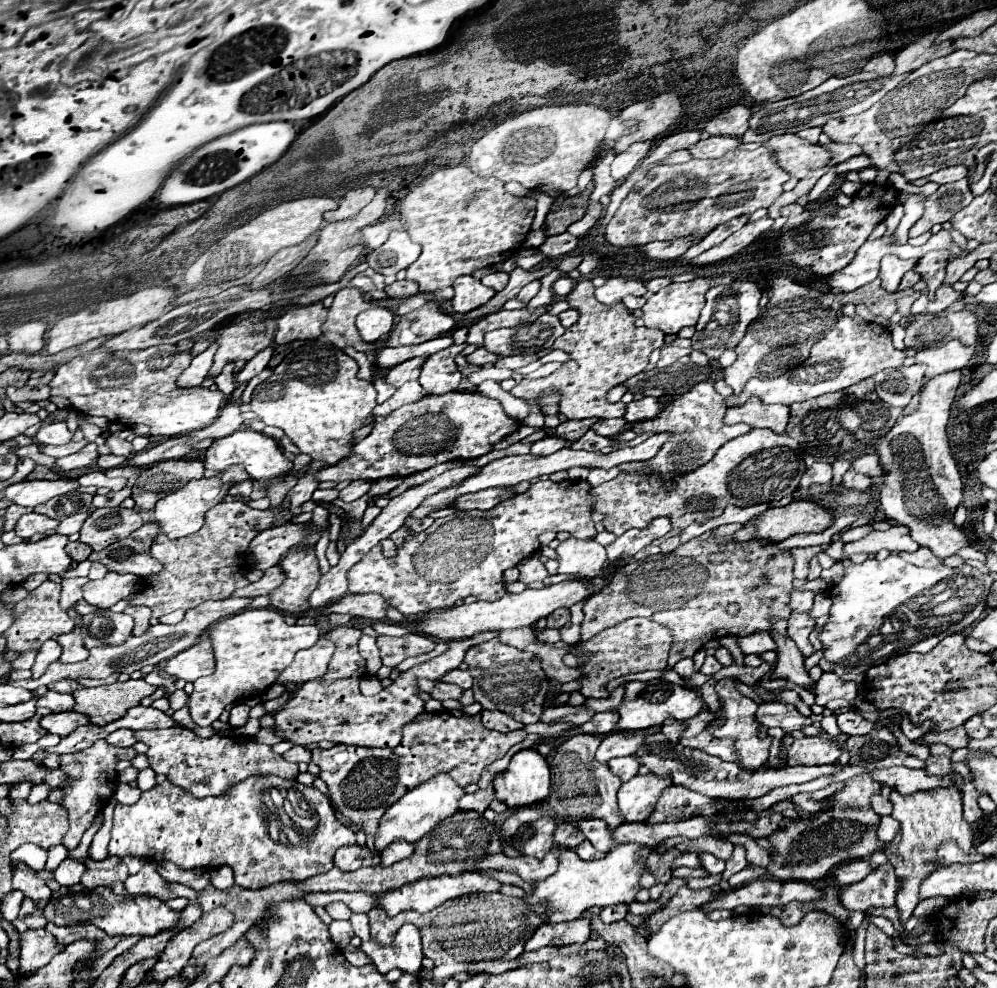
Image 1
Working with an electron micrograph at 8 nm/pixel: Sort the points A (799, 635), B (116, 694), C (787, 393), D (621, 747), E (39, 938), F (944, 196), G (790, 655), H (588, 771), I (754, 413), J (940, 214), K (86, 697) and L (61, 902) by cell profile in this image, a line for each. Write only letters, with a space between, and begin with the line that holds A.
A
B K
C
D
E
F J
G
H
I
L

